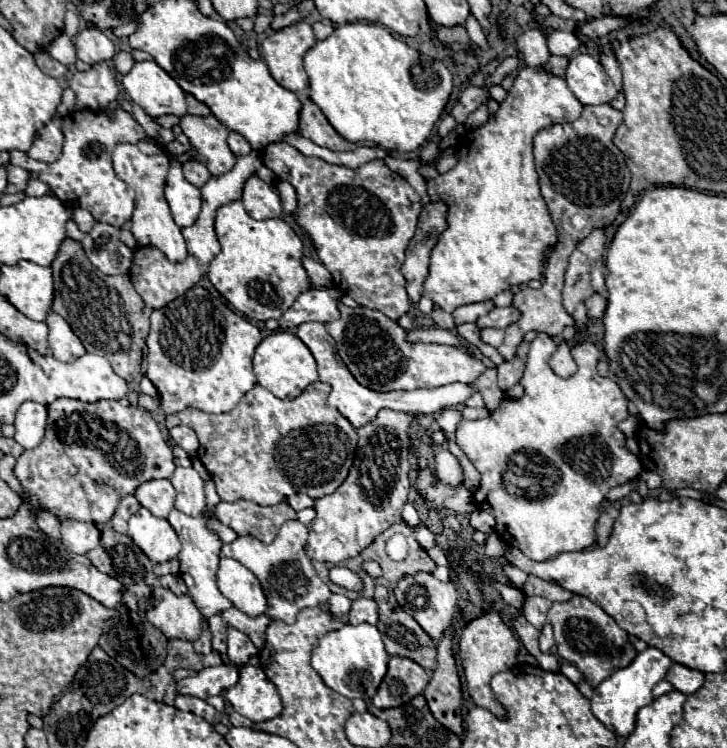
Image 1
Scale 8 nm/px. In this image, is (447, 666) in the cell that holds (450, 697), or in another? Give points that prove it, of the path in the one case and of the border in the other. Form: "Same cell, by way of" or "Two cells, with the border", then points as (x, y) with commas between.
Same cell, by way of (449, 687)

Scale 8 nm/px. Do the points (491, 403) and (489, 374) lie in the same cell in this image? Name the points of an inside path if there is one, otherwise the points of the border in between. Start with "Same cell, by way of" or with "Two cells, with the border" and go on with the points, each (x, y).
Same cell, by way of (493, 397)

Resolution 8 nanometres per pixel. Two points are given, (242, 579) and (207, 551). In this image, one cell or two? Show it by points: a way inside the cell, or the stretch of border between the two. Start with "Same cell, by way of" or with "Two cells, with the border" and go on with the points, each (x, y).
Two cells, with the border (220, 558), (216, 574), (217, 585), (219, 591), (234, 606)

